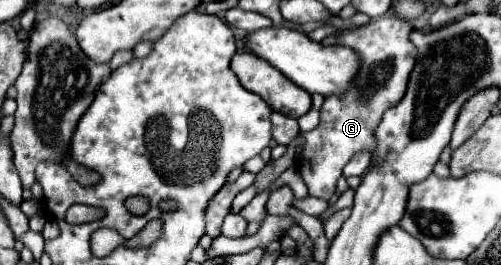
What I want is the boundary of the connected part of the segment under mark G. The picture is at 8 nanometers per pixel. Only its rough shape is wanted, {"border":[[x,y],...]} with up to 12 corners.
{"border":[[378,17],[338,43],[362,67],[302,133],[298,171],[330,199],[344,165],[376,149],[374,129],[404,97],[412,25]]}

